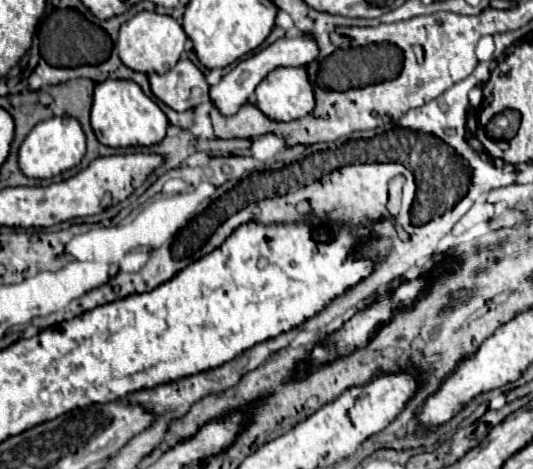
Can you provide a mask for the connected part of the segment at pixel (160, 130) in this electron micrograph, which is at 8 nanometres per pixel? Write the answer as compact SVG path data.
M105 80L95 86L91 126L101 144L125 148L125 146L159 144L165 138L169 120L161 112L161 108L149 96L145 96L141 86L135 84L133 80Z

